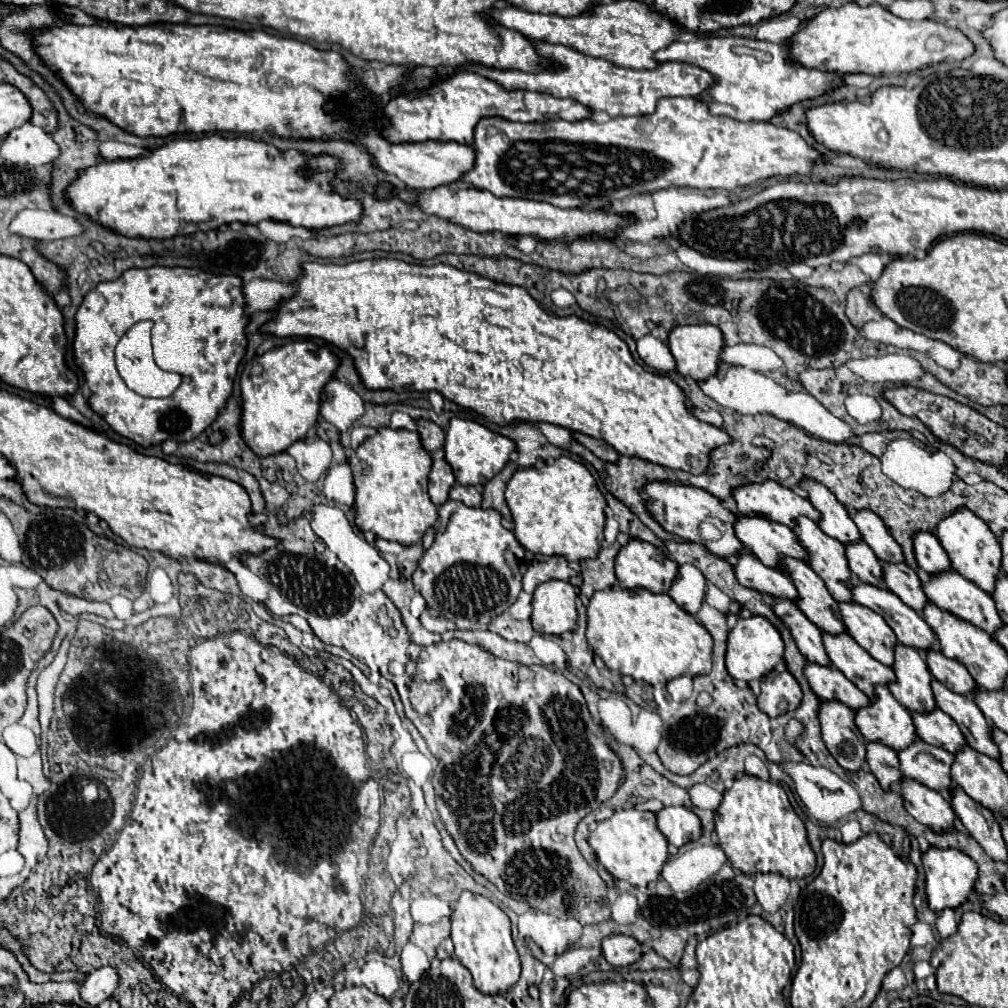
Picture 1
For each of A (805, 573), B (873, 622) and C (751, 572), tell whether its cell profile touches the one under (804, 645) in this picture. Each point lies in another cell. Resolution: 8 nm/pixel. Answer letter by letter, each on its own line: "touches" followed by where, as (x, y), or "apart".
A: touches (807, 617)
B: apart
C: touches (785, 598)

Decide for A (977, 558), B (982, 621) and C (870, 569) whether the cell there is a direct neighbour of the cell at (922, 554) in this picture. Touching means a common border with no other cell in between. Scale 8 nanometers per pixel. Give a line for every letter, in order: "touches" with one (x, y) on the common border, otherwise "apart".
A: touches (944, 550)
B: touches (940, 571)
C: apart

